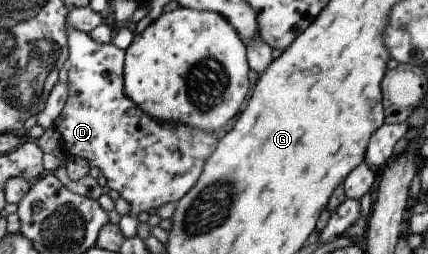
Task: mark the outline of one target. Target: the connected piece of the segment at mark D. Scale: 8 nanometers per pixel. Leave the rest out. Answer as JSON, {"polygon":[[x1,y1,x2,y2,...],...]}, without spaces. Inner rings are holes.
{"polygon":[[68,26,68,100,62,113,58,115,54,127,61,135,66,151,74,158,82,157,97,167,108,181,110,190,116,190,120,198,130,205,130,211,122,215,119,229,124,238,137,236,140,212,148,212,172,201,179,201,198,181,206,159,212,155,218,139,210,135,212,131,196,131,184,123,158,122,144,111,124,92,123,64,125,51,114,43,100,44,90,38,88,33]]}

